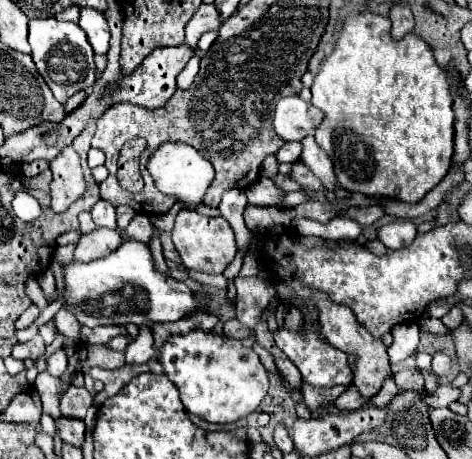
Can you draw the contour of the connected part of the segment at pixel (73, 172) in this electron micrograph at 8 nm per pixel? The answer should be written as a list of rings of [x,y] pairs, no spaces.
[[[66,147],[62,151],[62,155],[58,155],[50,163],[50,169],[54,173],[54,181],[50,185],[50,189],[52,189],[52,211],[60,215],[76,199],[80,199],[82,193],[86,191],[82,169],[80,169],[80,157],[72,147]]]

